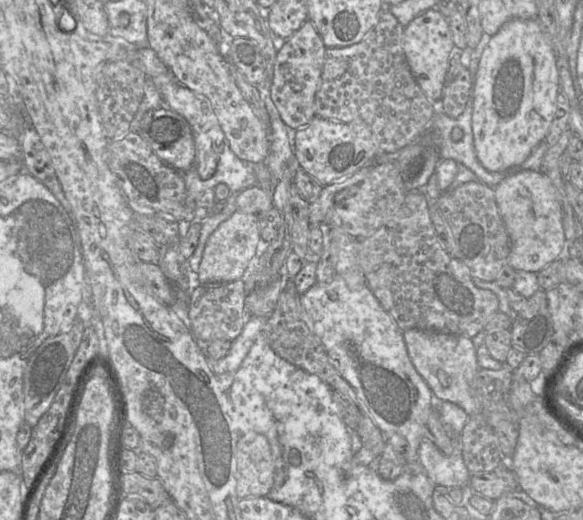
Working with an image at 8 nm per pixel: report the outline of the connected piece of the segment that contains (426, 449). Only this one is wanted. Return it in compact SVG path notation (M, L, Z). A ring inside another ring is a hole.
M423 438L419 446L418 461L435 486L463 488L469 486L471 475L464 464L460 438L452 441L452 454L444 456L430 440Z

